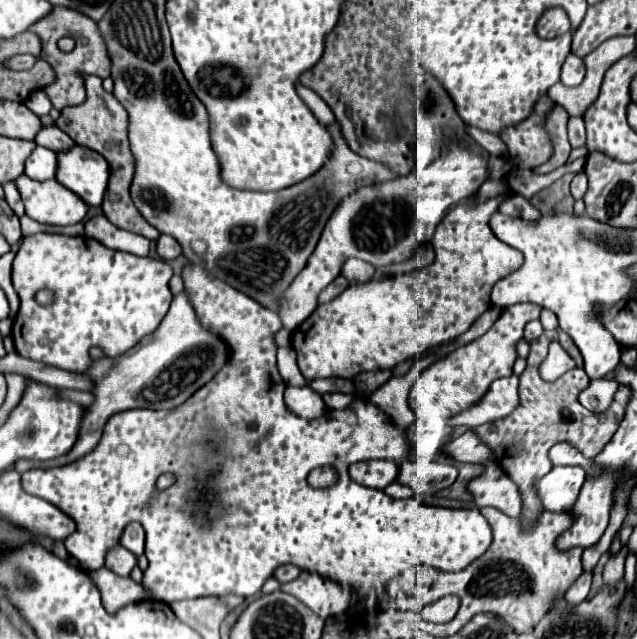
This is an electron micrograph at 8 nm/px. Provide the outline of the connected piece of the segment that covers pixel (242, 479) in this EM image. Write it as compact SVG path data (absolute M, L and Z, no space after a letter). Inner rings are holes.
M187 264L183 268L183 284L185 284L185 292L189 296L189 302L193 304L193 310L201 322L201 326L205 330L211 330L213 334L217 334L219 338L223 338L223 342L231 348L231 354L225 362L225 366L217 372L217 376L213 376L203 388L199 388L183 406L173 408L173 410L125 410L119 412L115 416L111 416L103 428L103 436L99 440L99 444L85 454L83 458L59 466L59 468L47 468L47 470L27 470L21 476L21 484L23 490L37 496L37 498L45 498L47 502L55 504L57 508L61 508L67 516L71 516L77 524L77 530L65 540L65 548L67 552L79 560L79 564L85 570L99 570L103 568L103 556L107 552L107 548L113 548L119 542L119 534L123 532L123 528L129 522L141 522L141 526L145 528L145 549L144 554L147 557L148 568L143 572L143 588L147 592L151 592L153 600L171 604L175 600L187 600L187 598L201 598L201 596L225 596L225 594L237 594L237 596L255 596L261 592L263 582L273 576L275 568L281 564L295 564L301 570L331 578L333 582L347 586L351 590L351 594L355 596L355 604L353 608L367 608L367 606L375 606L385 588L387 582L395 576L399 576L403 570L425 564L425 566L433 566L437 570L445 570L445 572L459 572L463 568L467 568L471 562L475 562L477 558L481 558L489 544L491 544L491 528L487 524L487 520L481 516L481 512L477 508L471 510L449 510L449 508L433 508L433 506L425 506L419 504L417 498L407 498L407 500L395 500L391 496L387 496L383 490L373 490L367 486L361 486L357 482L353 482L349 478L349 464L359 462L359 460L373 460L373 458L383 458L383 460L393 460L393 462L401 462L405 458L409 458L409 438L403 430L399 430L377 406L373 406L369 400L357 398L353 402L351 408L347 410L331 410L329 414L323 414L317 420L303 420L295 414L291 414L287 410L287 406L283 404L283 392L285 392L285 382L279 378L277 366L275 366L275 352L277 352L277 344L275 344L275 334L281 330L281 320L275 312L263 308L259 302L255 302L253 298L249 298L247 294L231 288L229 284L225 284L223 280L211 276L205 268L197 266L197 264ZM319 466L333 466L339 472L339 480L335 486L325 488L325 490L315 490L307 484L307 474L313 468ZM161 474L175 474L177 482L173 486L169 486L165 492L155 488L155 482Z

